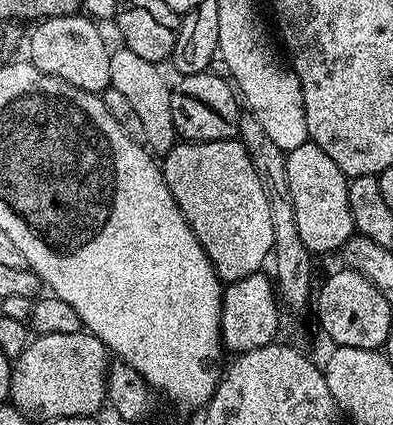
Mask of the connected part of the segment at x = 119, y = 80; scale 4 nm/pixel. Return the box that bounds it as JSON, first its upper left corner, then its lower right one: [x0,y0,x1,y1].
[109,47,179,155]

